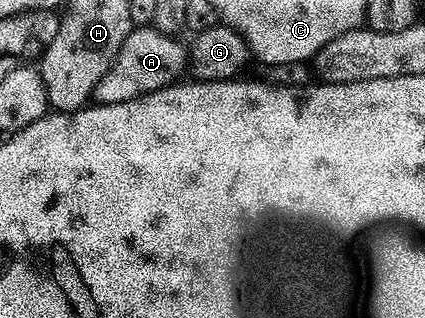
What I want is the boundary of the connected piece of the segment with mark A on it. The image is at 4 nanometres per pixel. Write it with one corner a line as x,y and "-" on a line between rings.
138,26
124,38
114,64
104,74
94,91
93,99
99,104
115,104
158,92
170,84
179,83
188,72
188,48
178,41
177,35
161,32
153,26

